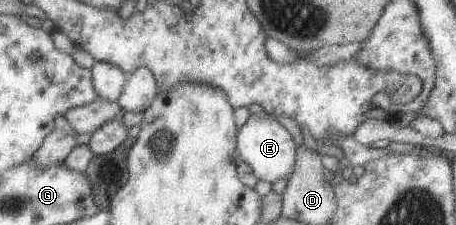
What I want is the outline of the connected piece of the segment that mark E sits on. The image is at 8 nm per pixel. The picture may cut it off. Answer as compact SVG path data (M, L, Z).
M252 114L250 121L239 130L239 151L262 181L273 184L281 179L290 179L298 171L299 145L294 135L276 117Z

